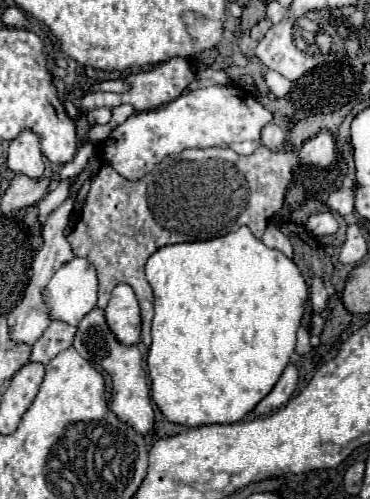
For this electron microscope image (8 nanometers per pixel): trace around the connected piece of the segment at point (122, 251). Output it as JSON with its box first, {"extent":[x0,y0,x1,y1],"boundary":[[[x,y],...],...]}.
{"extent":[67,130,336,346],"boundary":[[[321,130],[317,136],[309,138],[299,150],[279,150],[273,152],[265,146],[259,146],[257,152],[249,156],[241,156],[231,148],[203,148],[203,150],[183,150],[177,156],[165,158],[157,164],[147,176],[137,182],[131,182],[117,174],[111,166],[103,166],[101,172],[93,178],[85,206],[81,210],[81,218],[75,230],[67,236],[73,254],[79,258],[87,258],[99,278],[99,300],[97,306],[105,308],[115,284],[129,284],[139,300],[141,318],[143,318],[143,334],[141,342],[145,346],[151,344],[151,320],[153,320],[153,290],[145,278],[145,262],[147,258],[161,246],[175,242],[195,242],[209,240],[215,236],[229,234],[237,230],[241,224],[249,226],[251,232],[261,238],[267,226],[267,220],[283,206],[283,198],[287,188],[291,186],[294,168],[299,164],[310,164],[323,169],[329,168],[336,159],[336,144],[329,130]]]}

